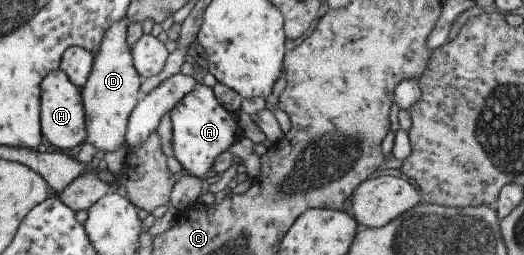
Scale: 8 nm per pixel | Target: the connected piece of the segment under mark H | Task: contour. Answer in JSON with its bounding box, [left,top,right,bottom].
[39,69,86,150]

